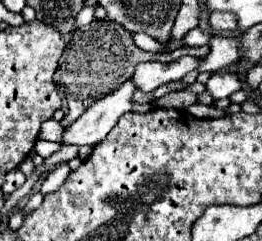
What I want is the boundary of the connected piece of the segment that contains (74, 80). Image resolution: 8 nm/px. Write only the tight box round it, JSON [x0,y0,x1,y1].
[55,21,209,129]

